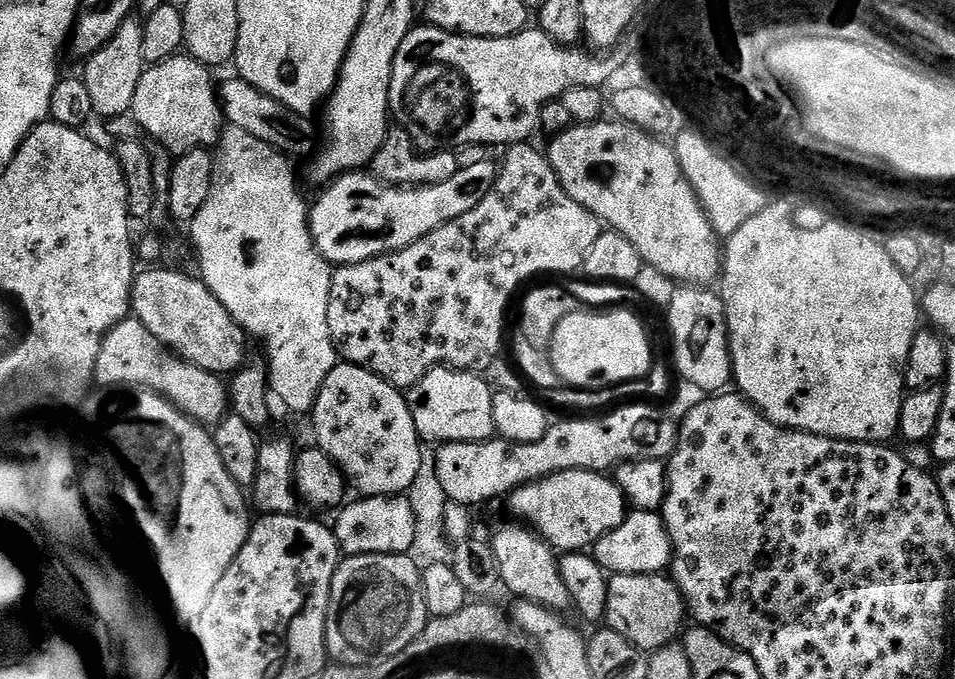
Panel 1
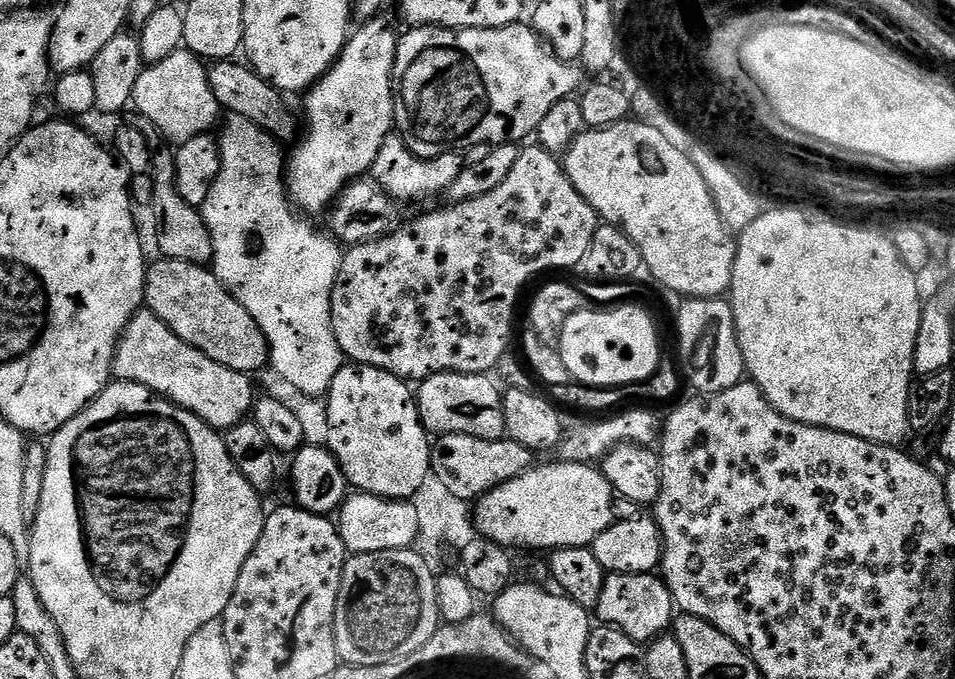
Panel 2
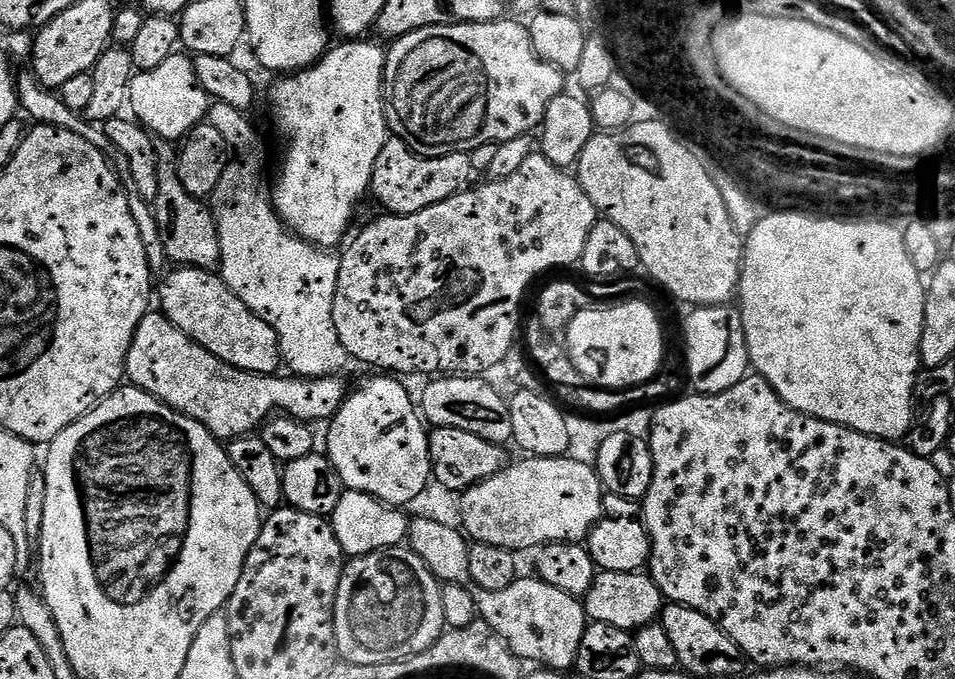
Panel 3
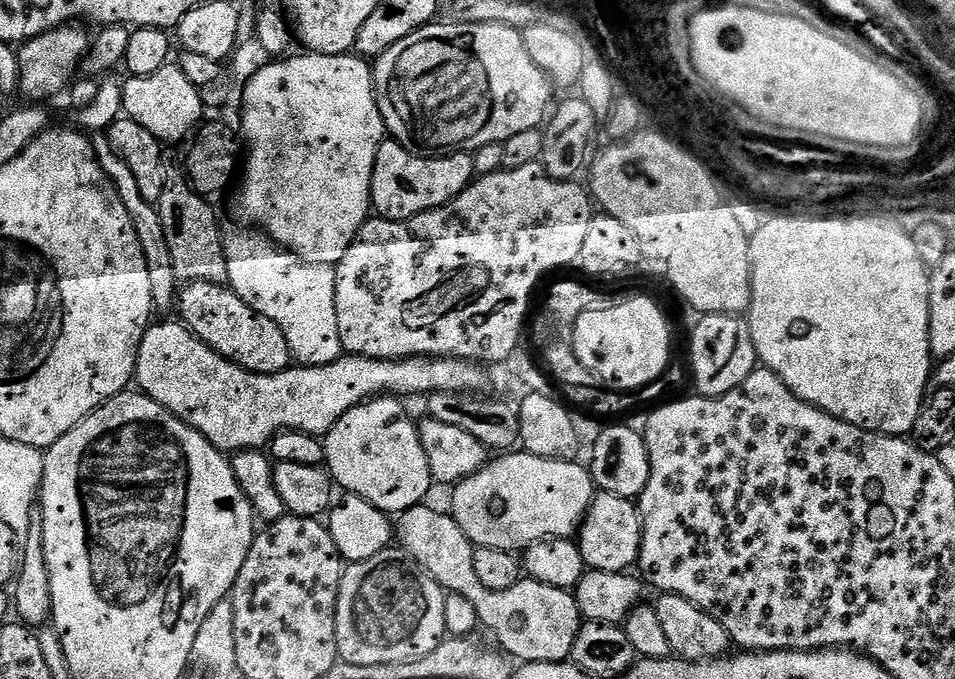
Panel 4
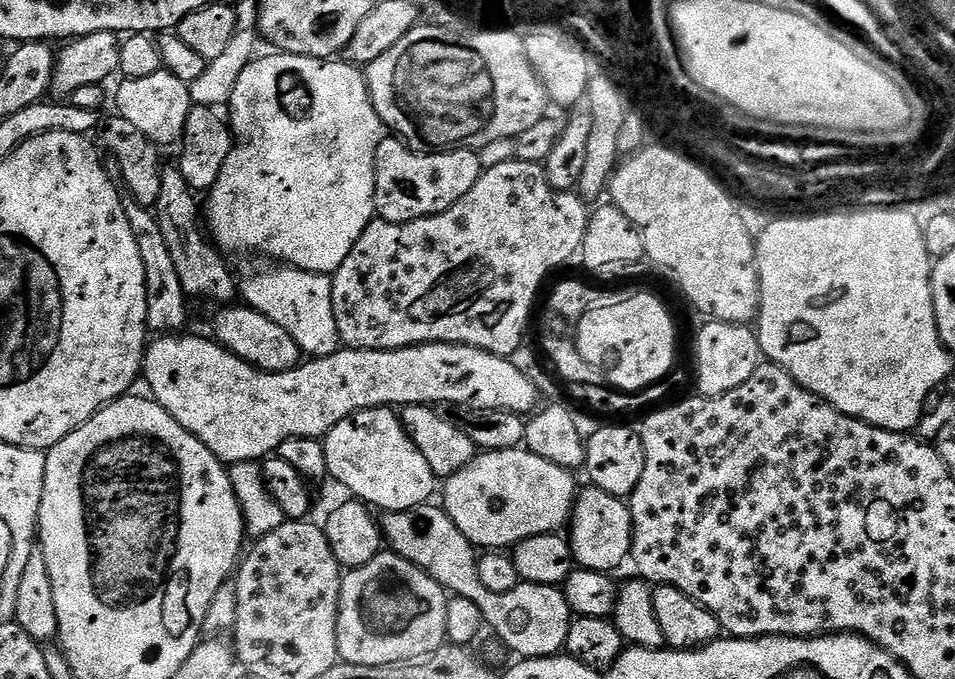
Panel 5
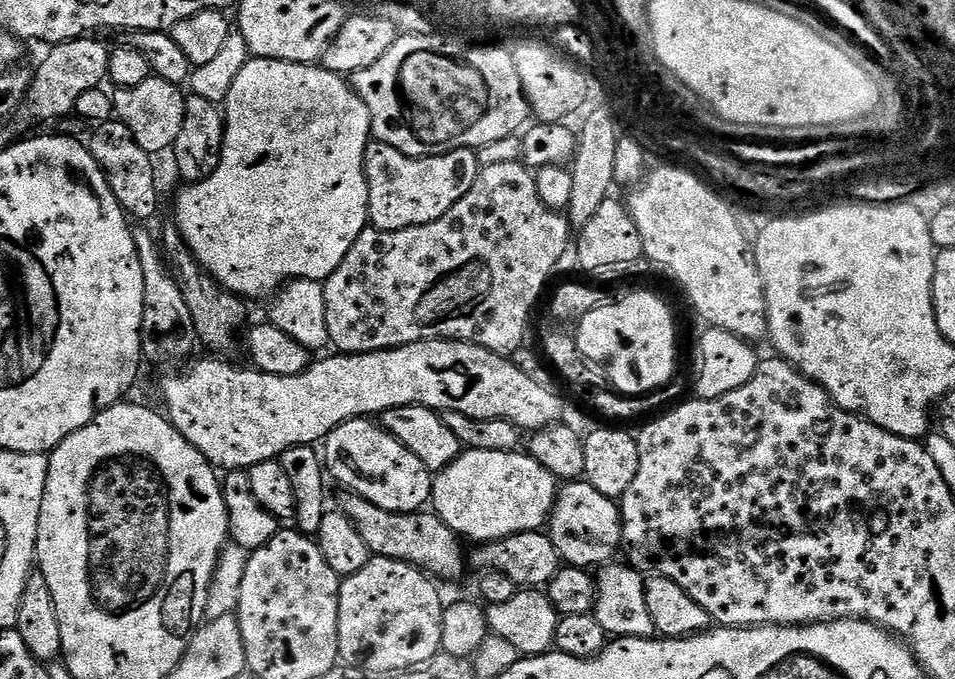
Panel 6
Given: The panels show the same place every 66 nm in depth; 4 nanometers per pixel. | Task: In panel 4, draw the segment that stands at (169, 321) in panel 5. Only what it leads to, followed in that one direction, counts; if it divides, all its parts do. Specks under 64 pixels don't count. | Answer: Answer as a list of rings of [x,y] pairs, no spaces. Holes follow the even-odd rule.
[[[105,131],[91,133],[90,139],[99,165],[102,166],[102,170],[108,180],[111,181],[115,189],[118,190],[122,204],[126,208],[126,212],[130,215],[130,220],[134,225],[134,232],[138,235],[138,242],[142,247],[143,257],[146,258],[146,268],[149,271],[150,294],[152,295],[153,305],[155,305],[157,309],[168,308],[171,304],[173,307],[178,300],[178,281],[175,276],[172,258],[168,251],[166,237],[162,229],[162,224],[160,224],[159,214],[157,213],[155,205],[146,202],[145,199],[142,198],[134,174],[131,173],[125,160],[114,150],[107,133]]]

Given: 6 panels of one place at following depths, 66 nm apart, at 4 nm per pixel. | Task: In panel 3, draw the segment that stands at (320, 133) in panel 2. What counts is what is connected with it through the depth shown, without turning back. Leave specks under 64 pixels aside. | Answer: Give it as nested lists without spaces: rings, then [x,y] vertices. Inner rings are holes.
[[[352,38],[340,43],[344,44],[329,47],[310,67],[281,75],[268,96],[276,128],[285,140],[284,161],[280,164],[276,185],[273,183],[270,188],[272,205],[293,234],[325,250],[345,243],[352,215],[372,187],[374,162],[390,139],[388,116],[384,113],[385,49],[371,44],[368,38]]]

